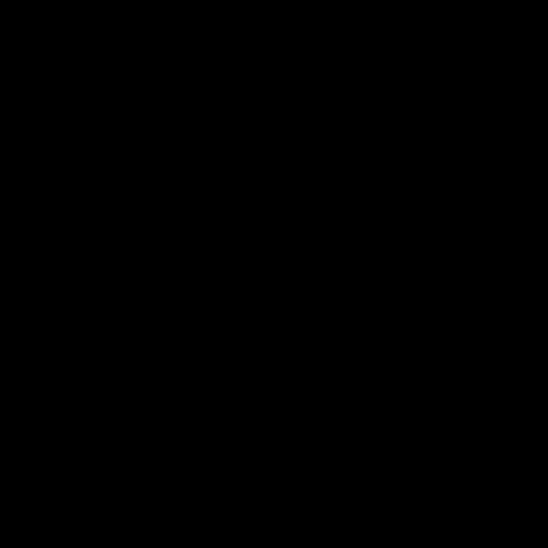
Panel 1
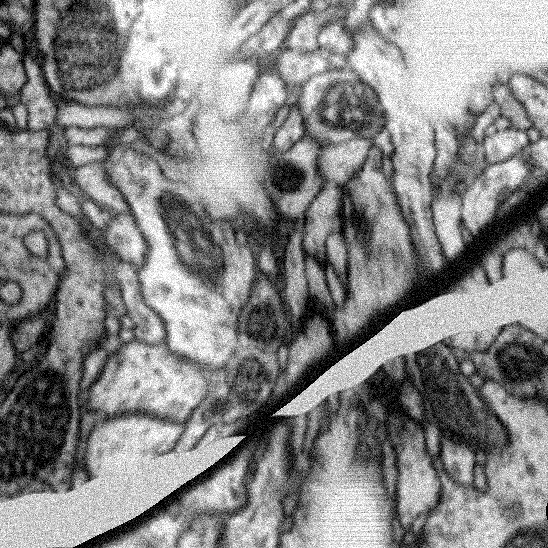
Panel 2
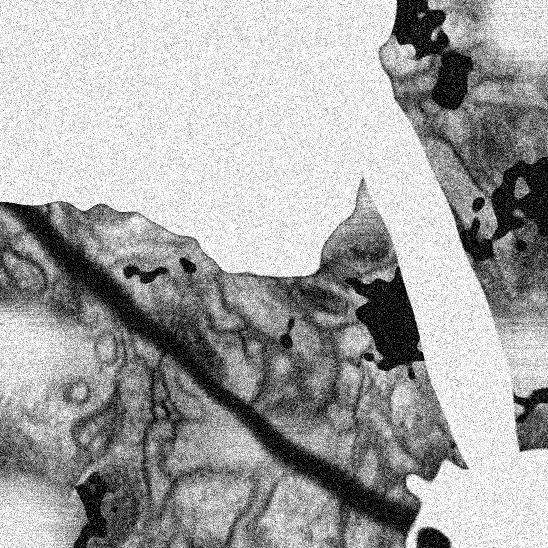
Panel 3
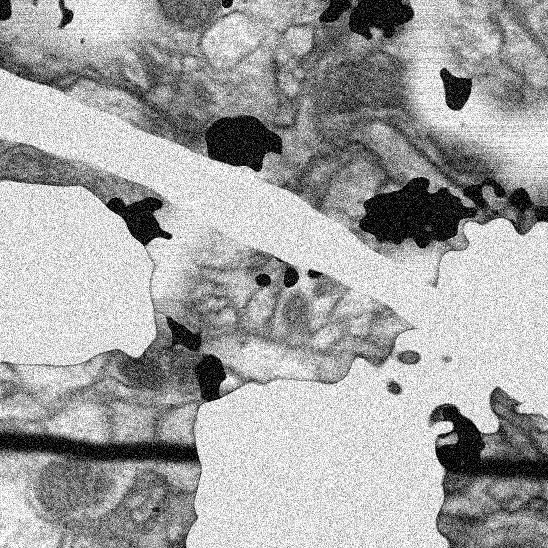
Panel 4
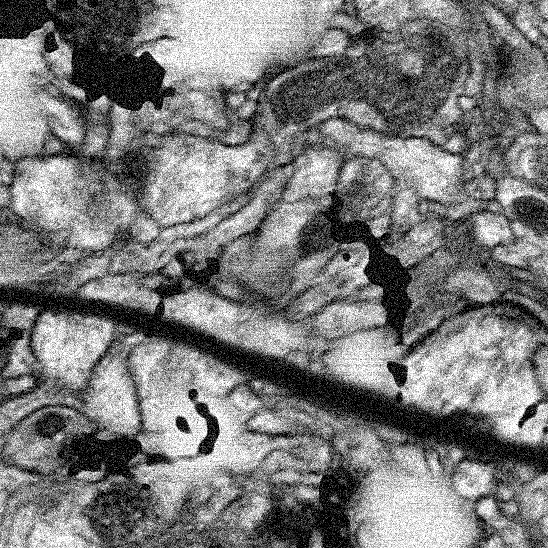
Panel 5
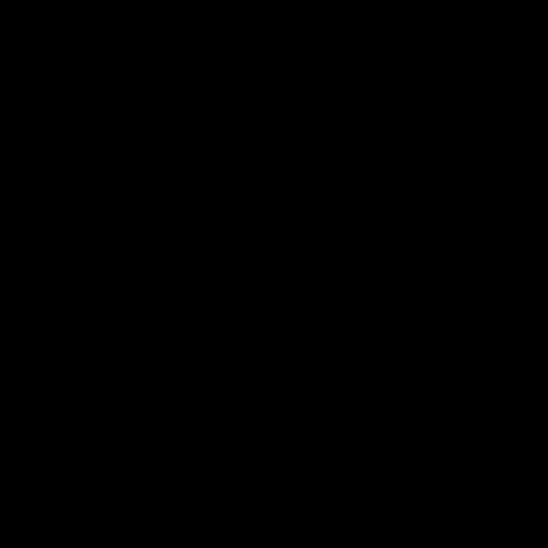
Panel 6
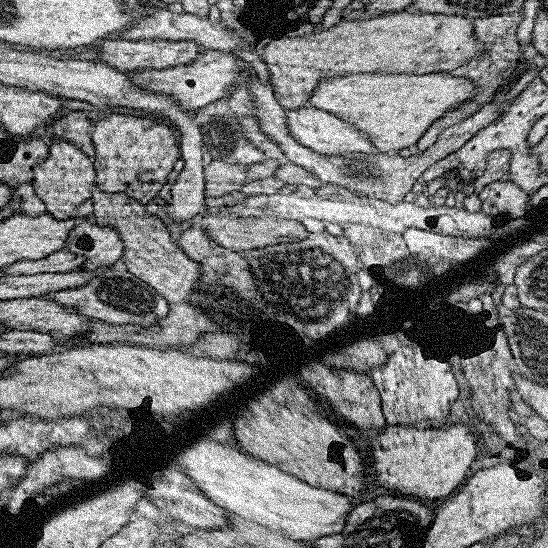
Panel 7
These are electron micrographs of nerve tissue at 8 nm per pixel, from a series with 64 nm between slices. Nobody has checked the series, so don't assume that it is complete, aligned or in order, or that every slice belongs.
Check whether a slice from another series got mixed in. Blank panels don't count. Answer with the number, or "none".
7

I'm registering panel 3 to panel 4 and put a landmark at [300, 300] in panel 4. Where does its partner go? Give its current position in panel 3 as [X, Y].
[342, 300]

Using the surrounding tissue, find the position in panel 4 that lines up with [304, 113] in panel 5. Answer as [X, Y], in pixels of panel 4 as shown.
[350, 103]

